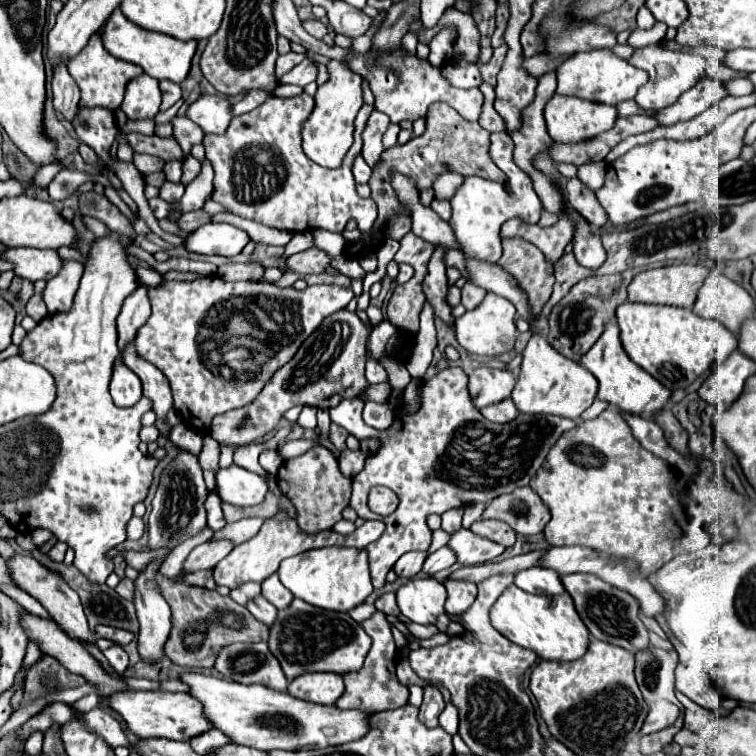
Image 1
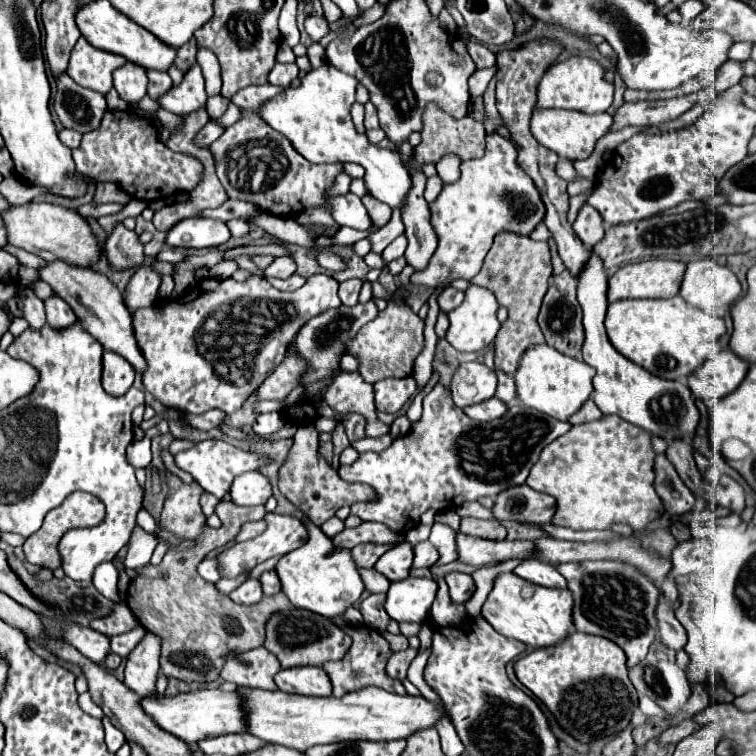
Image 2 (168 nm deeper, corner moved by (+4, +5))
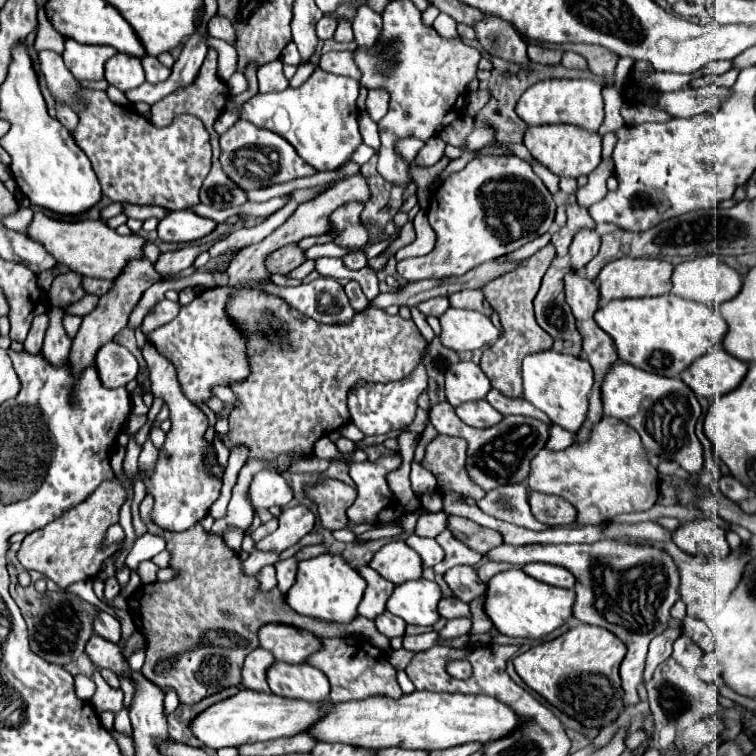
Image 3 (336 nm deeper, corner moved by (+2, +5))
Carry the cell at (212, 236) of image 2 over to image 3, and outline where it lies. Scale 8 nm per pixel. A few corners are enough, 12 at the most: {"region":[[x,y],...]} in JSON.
{"region":[[193,210],[169,212],[157,226],[163,242],[193,242],[215,222]]}

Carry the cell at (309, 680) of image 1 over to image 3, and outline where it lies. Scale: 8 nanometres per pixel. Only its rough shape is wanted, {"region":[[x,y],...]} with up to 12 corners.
{"region":[[275,662],[273,694],[327,700],[327,676],[309,664]]}

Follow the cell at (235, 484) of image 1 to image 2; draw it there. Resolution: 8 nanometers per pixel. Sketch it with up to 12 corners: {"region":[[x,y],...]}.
{"region":[[243,472],[229,494],[239,506],[265,504],[273,492],[265,476]]}

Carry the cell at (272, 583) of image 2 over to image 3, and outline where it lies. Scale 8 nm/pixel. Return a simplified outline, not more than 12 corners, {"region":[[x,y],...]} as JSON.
{"region":[[297,558],[275,564],[277,588],[285,594],[295,582]]}

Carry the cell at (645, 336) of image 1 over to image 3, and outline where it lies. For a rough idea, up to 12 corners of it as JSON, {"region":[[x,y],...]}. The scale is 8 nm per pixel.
{"region":[[613,300],[595,322],[623,362],[679,378],[721,345],[720,306]]}

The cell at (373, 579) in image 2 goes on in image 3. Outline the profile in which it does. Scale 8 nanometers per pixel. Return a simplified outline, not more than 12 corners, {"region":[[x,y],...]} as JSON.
{"region":[[361,566],[359,576],[367,582],[359,614],[375,620],[385,612],[393,584],[373,568]]}

